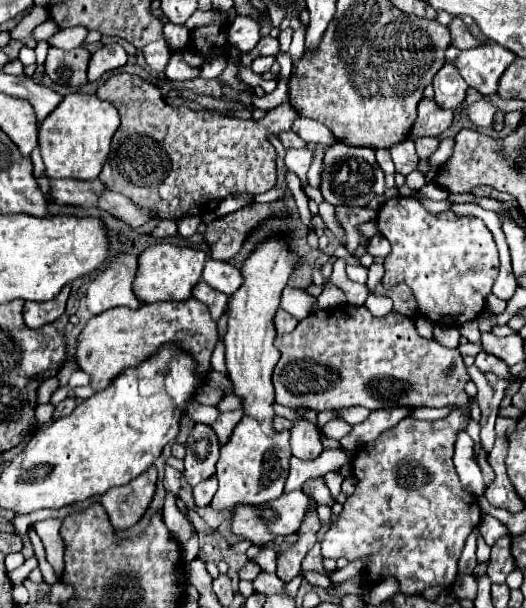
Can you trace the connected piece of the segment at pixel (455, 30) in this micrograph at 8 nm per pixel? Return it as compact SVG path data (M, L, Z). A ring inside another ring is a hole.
M454 17L452 23L448 25L450 29L450 35L452 35L452 45L456 49L474 49L478 45L482 45L482 41L478 41L476 37L470 35L470 31L466 29L466 25L462 23L460 17Z

